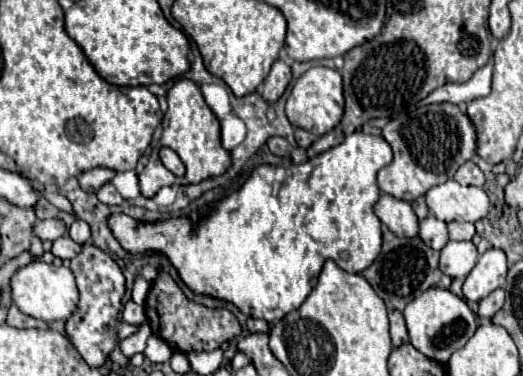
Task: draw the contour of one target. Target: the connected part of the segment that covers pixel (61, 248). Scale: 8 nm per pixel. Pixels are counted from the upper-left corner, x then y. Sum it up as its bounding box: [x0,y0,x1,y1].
[51,233,81,261]

